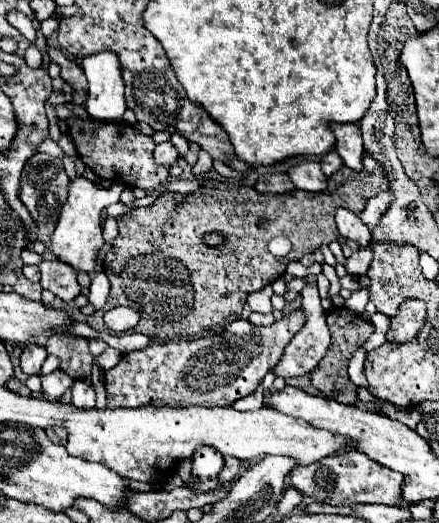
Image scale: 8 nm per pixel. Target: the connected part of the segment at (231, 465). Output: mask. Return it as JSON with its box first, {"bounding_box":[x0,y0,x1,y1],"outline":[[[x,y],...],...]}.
{"bounding_box":[218,456,240,484],"outline":[[[224,456],[224,468],[222,472],[218,474],[218,482],[220,484],[226,484],[226,482],[232,482],[238,474],[238,468],[240,468],[240,460],[234,458],[234,456]]]}

